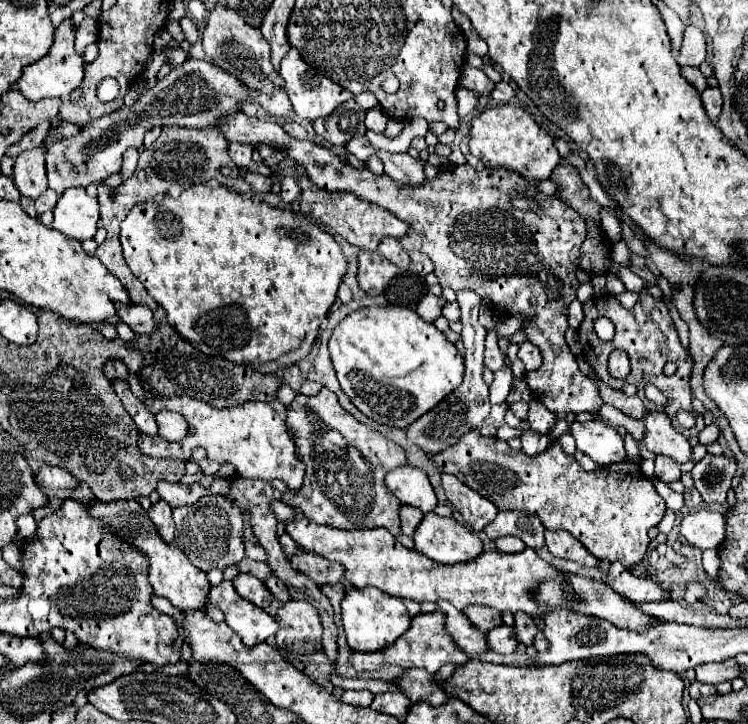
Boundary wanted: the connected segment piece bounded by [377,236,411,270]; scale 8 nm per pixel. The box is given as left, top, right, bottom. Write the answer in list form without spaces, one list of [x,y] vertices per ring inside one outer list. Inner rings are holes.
[[[389,236],[383,238],[383,242],[379,244],[377,252],[379,252],[381,256],[385,256],[389,262],[393,262],[395,266],[399,266],[401,270],[407,270],[409,264],[411,264],[409,254],[401,248],[401,242],[399,242],[397,238],[389,238]]]

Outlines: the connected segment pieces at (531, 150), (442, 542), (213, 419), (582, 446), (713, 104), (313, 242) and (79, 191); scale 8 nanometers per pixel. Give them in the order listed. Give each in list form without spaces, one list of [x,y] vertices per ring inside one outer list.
[[[509,104],[485,108],[473,118],[469,148],[471,154],[481,158],[481,162],[489,168],[507,168],[519,174],[527,174],[525,170],[529,170],[529,182],[547,180],[557,162],[561,160],[553,138],[539,128],[531,114],[519,106]]]
[[[425,514],[413,536],[415,550],[439,564],[459,564],[475,560],[483,552],[481,538],[453,518]]]
[[[149,390],[147,408],[157,414],[161,410],[173,410],[185,416],[185,420],[191,424],[191,434],[179,442],[169,442],[159,436],[145,436],[139,438],[139,448],[153,456],[153,458],[175,458],[187,462],[193,448],[205,448],[209,460],[229,462],[237,468],[237,474],[241,478],[261,478],[261,480],[273,480],[279,478],[287,484],[287,492],[297,492],[303,486],[305,466],[297,458],[295,444],[291,440],[291,434],[285,430],[285,418],[287,410],[281,402],[245,402],[235,408],[217,410],[209,406],[207,402],[195,400],[195,398],[183,398],[183,396],[171,396],[171,398],[157,398]]]
[[[591,420],[585,424],[573,422],[571,434],[575,436],[577,450],[591,456],[591,460],[595,460],[599,466],[609,466],[627,458],[623,436],[603,420]]]
[[[707,88],[705,92],[701,92],[701,100],[703,100],[703,108],[709,114],[709,118],[715,122],[721,114],[721,106],[723,106],[723,98],[719,88]]]
[[[207,184],[193,186],[193,188],[185,190],[179,198],[165,196],[161,204],[133,206],[131,212],[127,214],[127,218],[121,222],[121,246],[123,246],[125,262],[131,268],[131,272],[141,280],[141,284],[147,288],[147,292],[153,296],[153,300],[165,310],[169,324],[173,328],[177,328],[177,332],[181,332],[181,336],[185,336],[185,340],[189,340],[197,350],[201,350],[209,356],[221,356],[225,360],[251,366],[265,374],[275,374],[279,368],[287,368],[301,360],[301,344],[303,344],[303,340],[317,336],[323,318],[327,316],[329,308],[337,300],[337,290],[339,290],[339,284],[341,284],[341,280],[345,276],[345,268],[347,268],[341,246],[335,242],[335,238],[329,232],[321,230],[315,222],[299,218],[289,210],[271,208],[265,202],[255,202],[255,200],[243,198],[241,194],[229,192],[223,186],[209,188]]]
[[[67,188],[53,208],[53,216],[53,228],[65,236],[77,240],[93,238],[97,232],[99,204],[97,198],[91,198],[85,192],[85,188]]]

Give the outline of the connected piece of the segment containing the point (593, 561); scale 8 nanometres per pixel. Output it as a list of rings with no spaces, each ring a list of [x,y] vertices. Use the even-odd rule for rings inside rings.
[[[545,530],[545,546],[553,556],[573,560],[583,566],[597,566],[599,562],[575,536],[565,530]]]

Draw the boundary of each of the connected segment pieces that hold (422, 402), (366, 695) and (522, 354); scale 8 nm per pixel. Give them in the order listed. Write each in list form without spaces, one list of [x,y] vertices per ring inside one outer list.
[[[401,305],[369,306],[349,314],[335,326],[329,350],[343,392],[367,418],[391,428],[409,428],[413,420],[433,410],[447,394],[459,388],[463,380],[463,358],[455,344],[433,324],[421,320],[414,308]]]
[[[345,690],[345,694],[341,696],[347,704],[355,704],[355,706],[371,706],[373,702],[373,694],[369,690]]]
[[[523,342],[519,346],[519,358],[523,360],[523,364],[525,364],[527,370],[537,370],[543,364],[539,348],[535,344],[531,344],[531,342]]]

